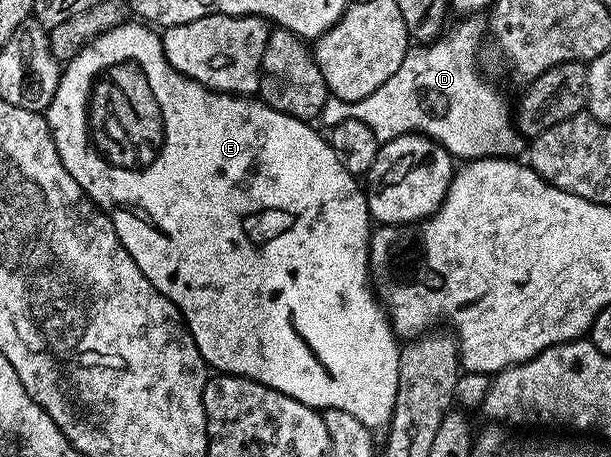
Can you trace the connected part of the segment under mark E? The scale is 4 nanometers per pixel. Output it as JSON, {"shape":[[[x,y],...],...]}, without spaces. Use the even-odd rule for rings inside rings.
{"shape":[[[124,22],[118,24],[115,28],[108,28],[106,32],[99,33],[95,39],[89,41],[80,50],[77,58],[66,61],[65,67],[62,69],[59,85],[57,86],[57,94],[53,94],[53,102],[48,106],[45,115],[47,117],[47,125],[51,131],[51,137],[57,146],[57,154],[61,158],[65,170],[69,174],[73,174],[73,178],[83,187],[87,197],[113,222],[117,238],[125,246],[125,250],[129,250],[133,262],[137,262],[137,266],[143,271],[145,278],[149,278],[149,282],[154,284],[165,298],[169,298],[169,302],[173,302],[178,306],[179,311],[183,313],[184,320],[187,321],[187,329],[191,331],[193,338],[197,342],[197,350],[201,350],[203,359],[207,361],[212,369],[228,376],[244,376],[250,380],[256,380],[316,410],[329,408],[345,410],[345,414],[353,414],[353,418],[357,418],[357,422],[361,422],[366,428],[372,430],[378,430],[378,428],[380,430],[386,429],[390,425],[393,406],[397,398],[400,345],[397,343],[397,337],[394,328],[391,327],[391,321],[388,320],[382,303],[377,299],[374,287],[369,286],[367,251],[371,248],[373,221],[371,212],[367,208],[367,197],[360,181],[352,176],[349,170],[345,170],[345,166],[341,166],[341,158],[337,158],[337,154],[331,149],[330,143],[325,139],[324,133],[322,136],[321,133],[314,132],[311,129],[312,125],[308,121],[298,120],[289,114],[281,114],[281,110],[273,110],[273,106],[269,106],[265,101],[258,98],[233,96],[230,92],[214,92],[204,84],[199,84],[196,80],[190,80],[187,76],[181,75],[165,58],[162,35],[154,27],[148,26],[146,23],[134,23]]]}

